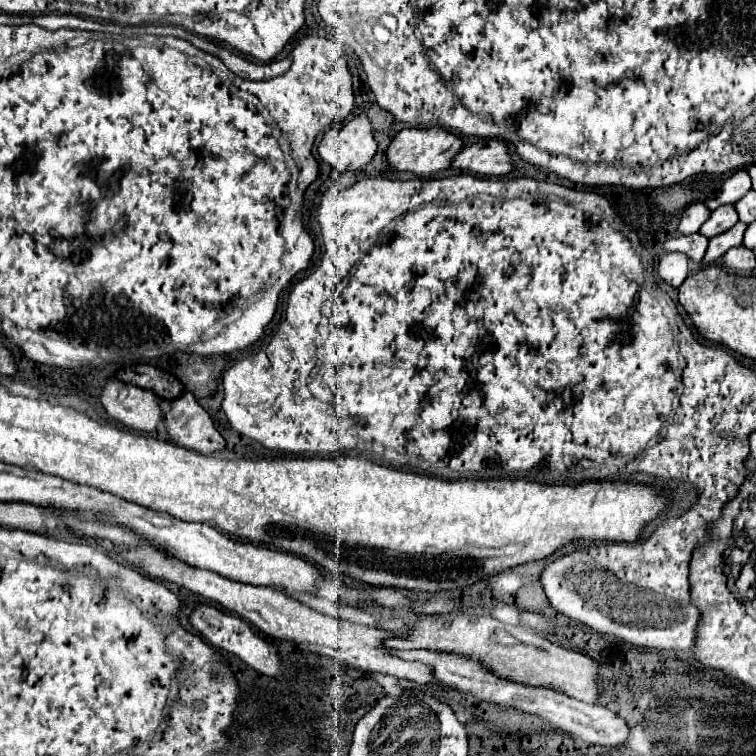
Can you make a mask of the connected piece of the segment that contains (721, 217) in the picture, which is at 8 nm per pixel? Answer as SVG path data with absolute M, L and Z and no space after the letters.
M723 205L719 209L715 209L711 213L711 217L701 225L699 233L707 239L719 235L719 233L725 233L727 229L731 229L735 223L737 223L737 215L735 215L735 207L733 205Z

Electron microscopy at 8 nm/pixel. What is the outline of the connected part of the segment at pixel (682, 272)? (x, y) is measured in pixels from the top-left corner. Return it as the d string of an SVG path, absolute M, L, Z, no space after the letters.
M665 253L659 257L657 273L667 285L677 289L689 275L689 259L685 255L675 255L675 253L667 255Z

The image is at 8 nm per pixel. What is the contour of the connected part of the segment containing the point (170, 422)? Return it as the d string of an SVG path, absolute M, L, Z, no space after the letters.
M183 391L179 399L167 401L163 419L169 437L185 449L209 455L225 447L225 439L215 429L207 411L195 401L191 391Z

